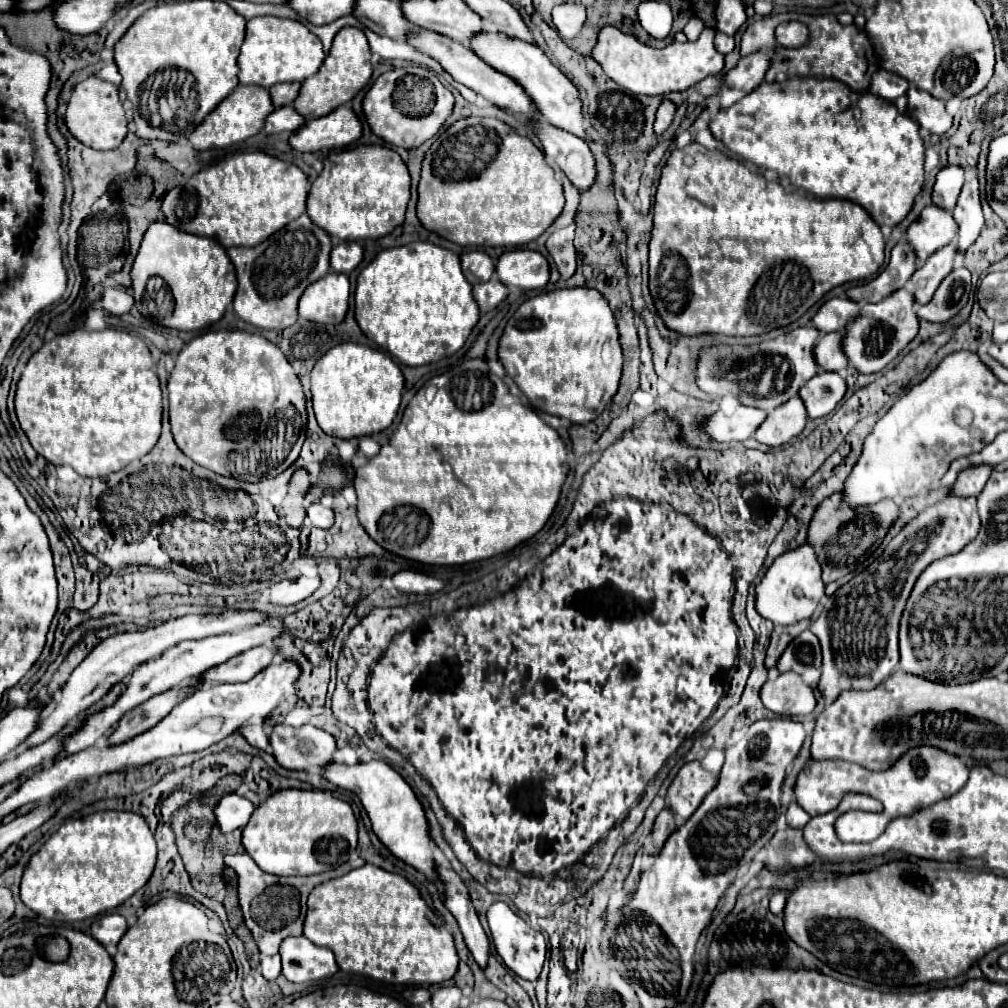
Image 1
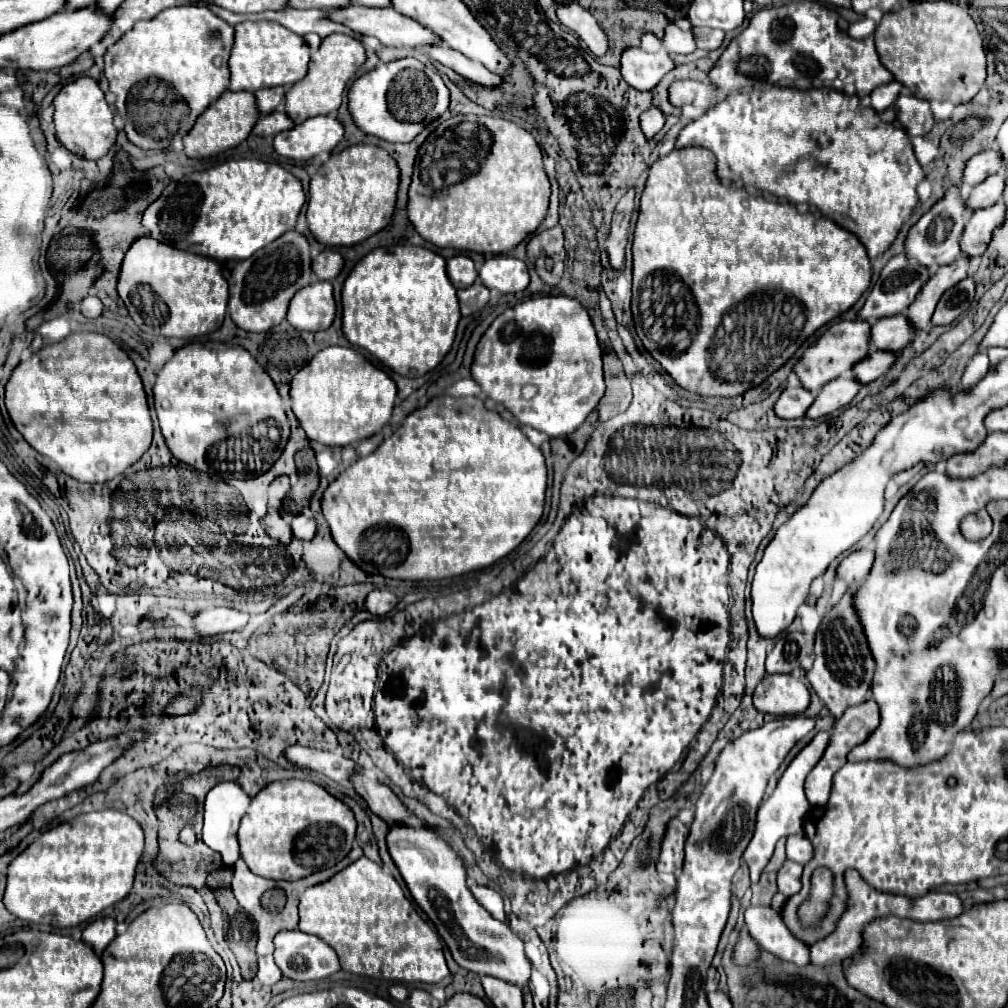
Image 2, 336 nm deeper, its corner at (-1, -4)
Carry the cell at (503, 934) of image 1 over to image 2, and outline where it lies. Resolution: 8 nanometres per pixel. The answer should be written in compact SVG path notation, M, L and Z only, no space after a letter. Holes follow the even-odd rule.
M474 885L472 887L472 895L476 897L476 901L484 909L488 909L488 913L492 917L496 917L498 921L506 921L506 915L504 915L504 909L502 909L502 895L496 889L482 887L482 885Z

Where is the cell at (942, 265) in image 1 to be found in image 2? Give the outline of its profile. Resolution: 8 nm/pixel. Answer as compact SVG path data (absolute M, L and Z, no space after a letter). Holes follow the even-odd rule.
M1004 203L974 211L964 227L964 235L960 237L960 243L964 245L962 247L964 255L968 255L968 259L982 255L990 243L994 227L1000 225L1002 221L1004 221Z

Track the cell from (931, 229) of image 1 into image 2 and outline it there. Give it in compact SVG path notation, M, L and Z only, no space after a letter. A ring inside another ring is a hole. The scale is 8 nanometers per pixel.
M992 175L984 179L984 183L976 185L964 203L968 203L970 211L976 211L980 207L990 207L1000 199L1002 189L1004 189L1004 177Z

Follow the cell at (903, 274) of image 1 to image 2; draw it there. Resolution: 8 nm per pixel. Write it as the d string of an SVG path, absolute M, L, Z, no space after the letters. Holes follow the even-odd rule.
M948 189L944 199L940 199L928 213L924 213L920 217L920 221L908 231L908 237L904 241L904 255L908 255L910 259L916 259L918 263L924 263L924 267L932 267L932 269L952 263L960 253L958 239L964 229L964 219L962 219L964 213L966 213L966 207L960 199L960 191Z

